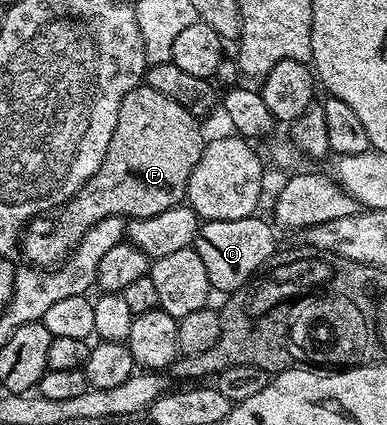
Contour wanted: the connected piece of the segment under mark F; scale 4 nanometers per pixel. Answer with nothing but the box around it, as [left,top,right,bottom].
[23,86,207,270]

